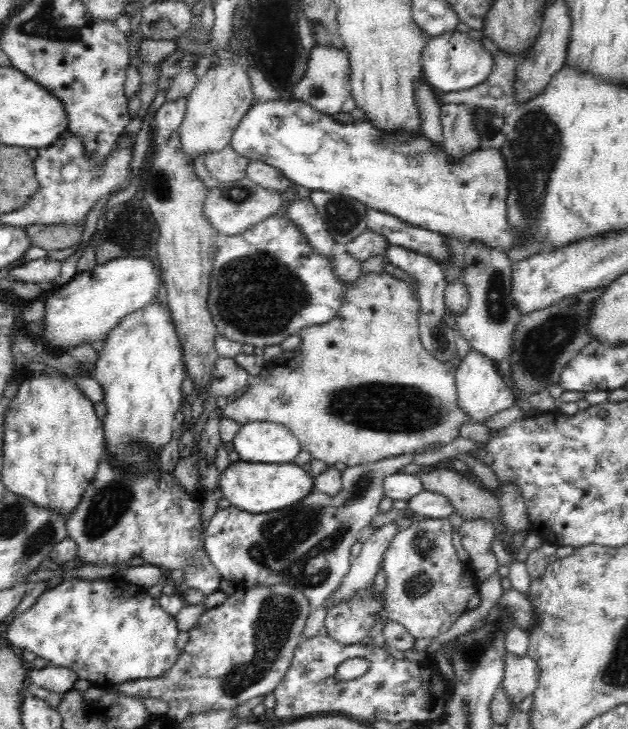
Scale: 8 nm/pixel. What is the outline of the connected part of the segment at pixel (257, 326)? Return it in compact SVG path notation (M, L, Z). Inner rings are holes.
M272 215L242 234L227 237L224 245L218 247L207 305L218 334L240 344L265 347L280 345L284 338L297 334L301 328L332 320L338 308L342 308L346 288L348 283L340 281L332 269L332 259L314 251L288 215Z

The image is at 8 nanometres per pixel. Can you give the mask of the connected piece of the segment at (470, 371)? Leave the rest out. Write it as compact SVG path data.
M471 349L460 361L455 372L457 400L458 405L469 415L471 424L484 425L491 417L516 405L515 396L502 377L495 361L474 349Z

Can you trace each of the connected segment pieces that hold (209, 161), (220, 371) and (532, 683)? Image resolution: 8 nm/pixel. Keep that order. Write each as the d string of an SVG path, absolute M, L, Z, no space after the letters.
M232 145L225 146L221 151L207 152L204 155L205 167L210 176L220 183L240 180L247 176L248 159L234 151Z
M218 357L210 380L209 395L230 397L237 390L246 387L248 372L240 367L233 358Z
M514 653L504 654L504 677L502 677L502 689L508 695L510 704L518 706L521 700L533 694L538 684L539 669L536 661L527 654L516 656Z

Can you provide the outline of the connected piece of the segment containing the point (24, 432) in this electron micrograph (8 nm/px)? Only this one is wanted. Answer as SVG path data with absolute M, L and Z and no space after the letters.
M52 370L51 373L26 376L19 383L18 393L6 409L2 482L6 490L30 499L36 507L58 511L58 515L67 518L78 506L85 488L93 482L98 464L106 453L103 422L95 412L95 404L79 392L78 383L74 383L68 374Z

